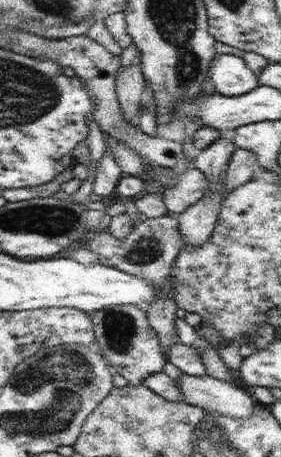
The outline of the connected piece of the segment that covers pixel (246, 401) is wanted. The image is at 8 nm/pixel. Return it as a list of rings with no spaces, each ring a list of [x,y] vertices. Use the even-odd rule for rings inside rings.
[[[185,373],[176,381],[186,403],[217,411],[220,416],[251,417],[258,404],[250,390],[212,376]]]

